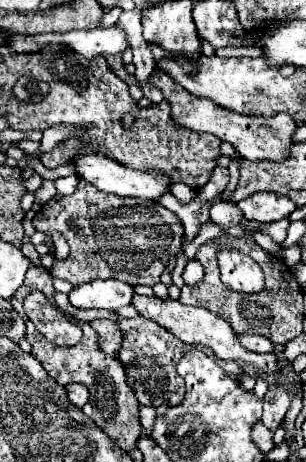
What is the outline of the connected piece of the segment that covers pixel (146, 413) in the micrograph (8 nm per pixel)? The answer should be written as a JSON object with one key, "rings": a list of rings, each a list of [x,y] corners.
{"rings":[[[140,407],[140,421],[142,421],[142,427],[144,427],[144,435],[148,439],[150,439],[150,433],[152,433],[154,419],[156,419],[156,409],[154,407]]]}

